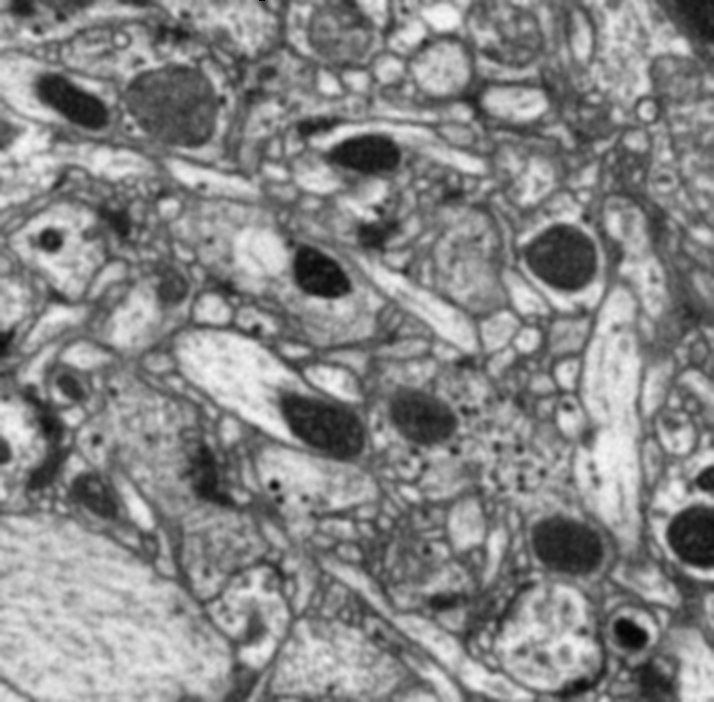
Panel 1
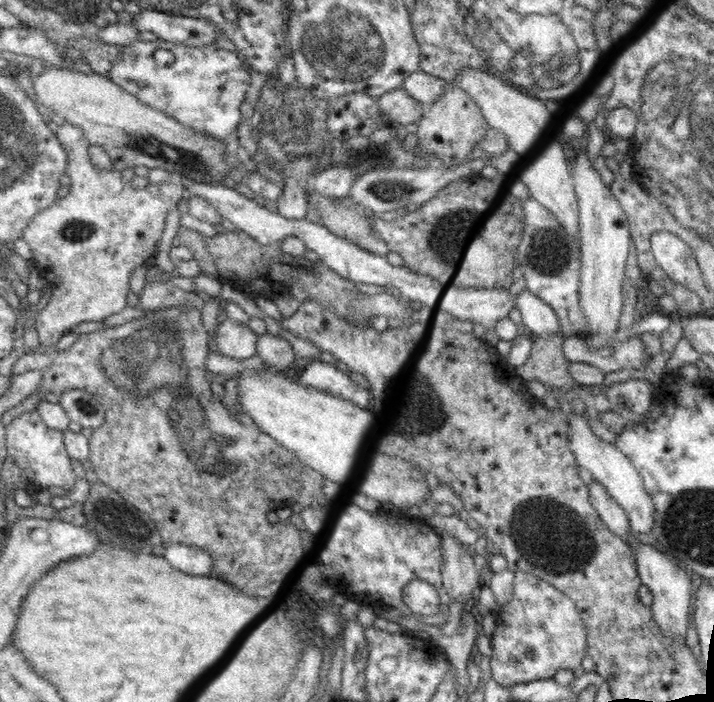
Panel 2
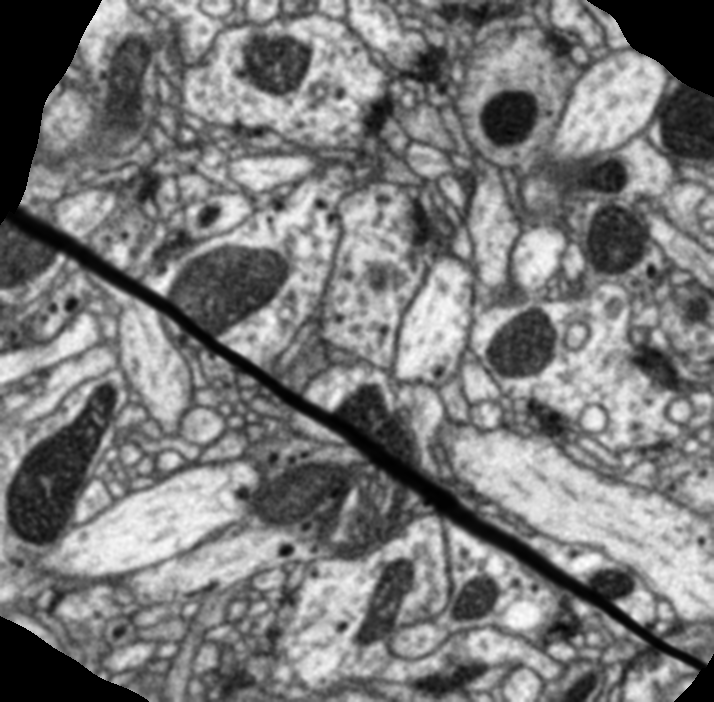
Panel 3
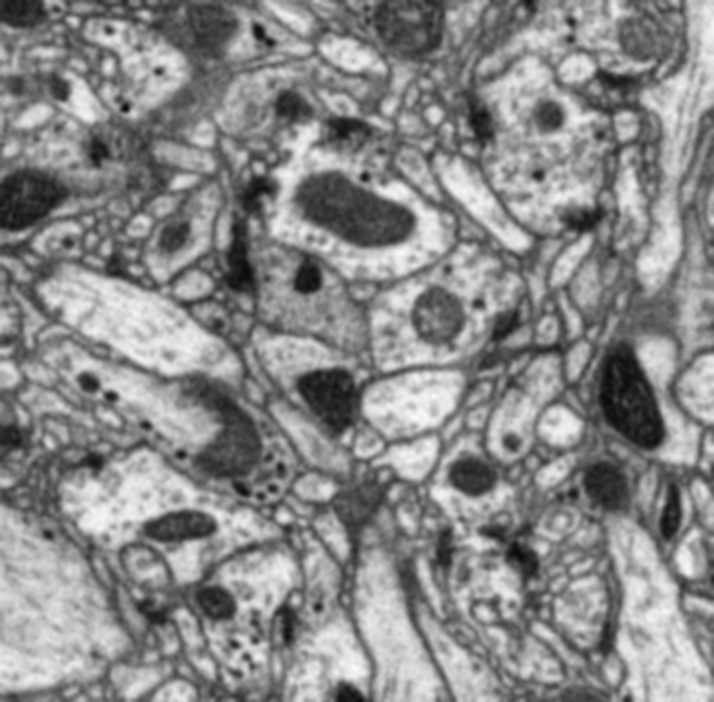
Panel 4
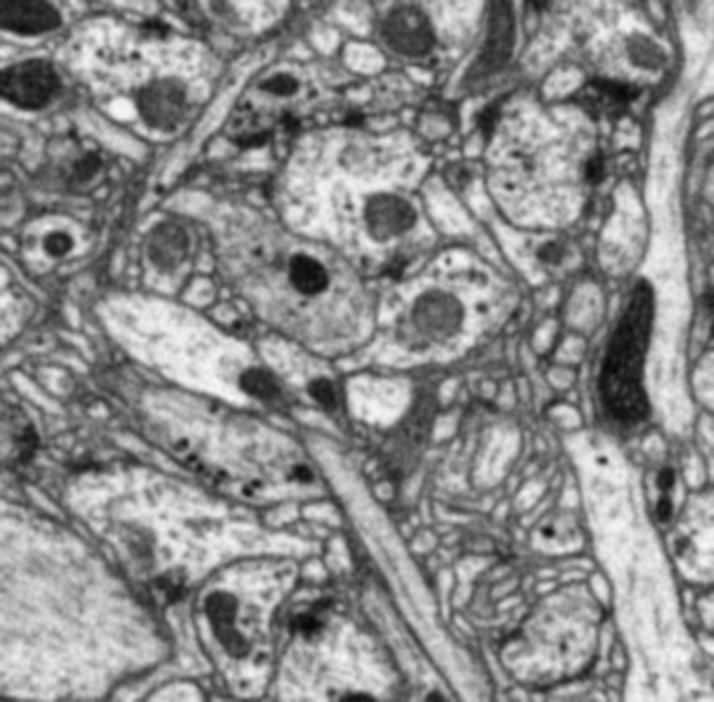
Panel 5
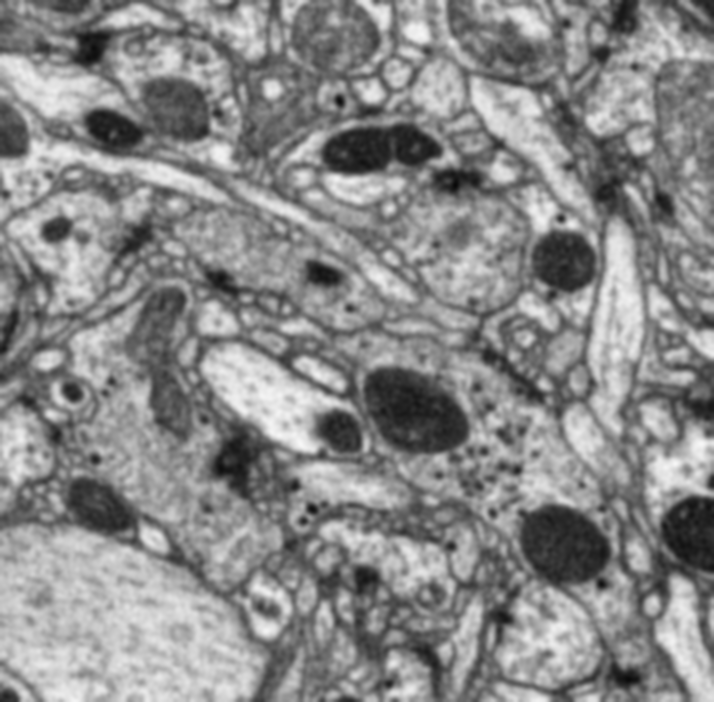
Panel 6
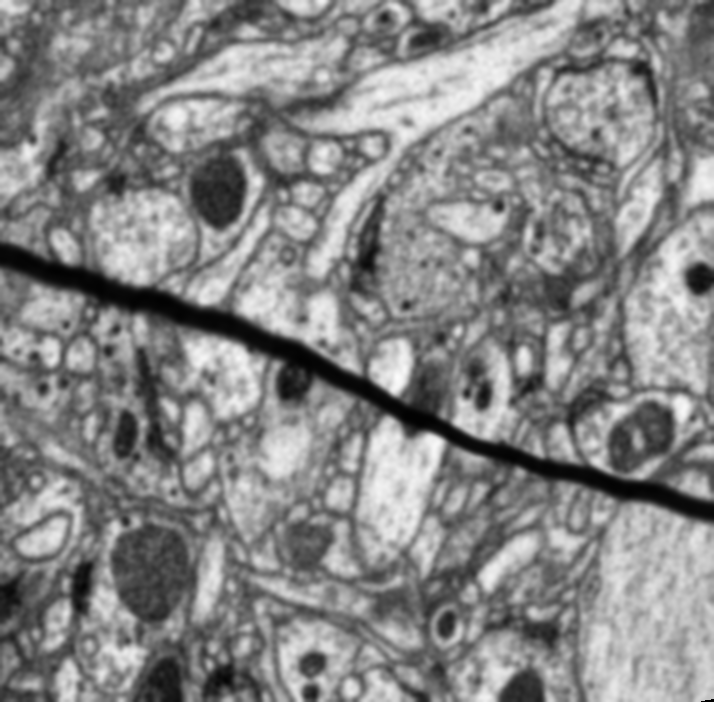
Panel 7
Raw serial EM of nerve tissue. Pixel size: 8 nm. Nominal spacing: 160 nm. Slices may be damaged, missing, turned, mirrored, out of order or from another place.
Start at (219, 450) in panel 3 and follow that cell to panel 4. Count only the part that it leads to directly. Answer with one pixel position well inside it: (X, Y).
(211, 313)

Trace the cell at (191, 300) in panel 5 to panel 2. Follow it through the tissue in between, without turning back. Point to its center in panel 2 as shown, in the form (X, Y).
(238, 341)

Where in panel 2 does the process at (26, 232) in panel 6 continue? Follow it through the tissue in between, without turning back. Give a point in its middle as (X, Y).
(85, 245)

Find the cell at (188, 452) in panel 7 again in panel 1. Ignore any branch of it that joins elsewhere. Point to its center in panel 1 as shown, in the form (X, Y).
(311, 173)

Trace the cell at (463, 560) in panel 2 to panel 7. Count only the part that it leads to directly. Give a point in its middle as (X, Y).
(479, 224)

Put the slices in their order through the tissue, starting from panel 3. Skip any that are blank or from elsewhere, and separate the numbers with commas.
3, 4, 5, 7, 1, 6, 2

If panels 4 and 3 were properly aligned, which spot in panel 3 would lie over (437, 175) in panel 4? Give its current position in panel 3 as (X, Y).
(261, 190)

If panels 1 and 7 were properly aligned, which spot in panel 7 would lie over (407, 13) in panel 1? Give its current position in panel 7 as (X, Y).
(25, 336)

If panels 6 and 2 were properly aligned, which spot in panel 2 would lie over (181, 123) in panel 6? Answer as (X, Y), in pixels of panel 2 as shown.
(190, 129)

